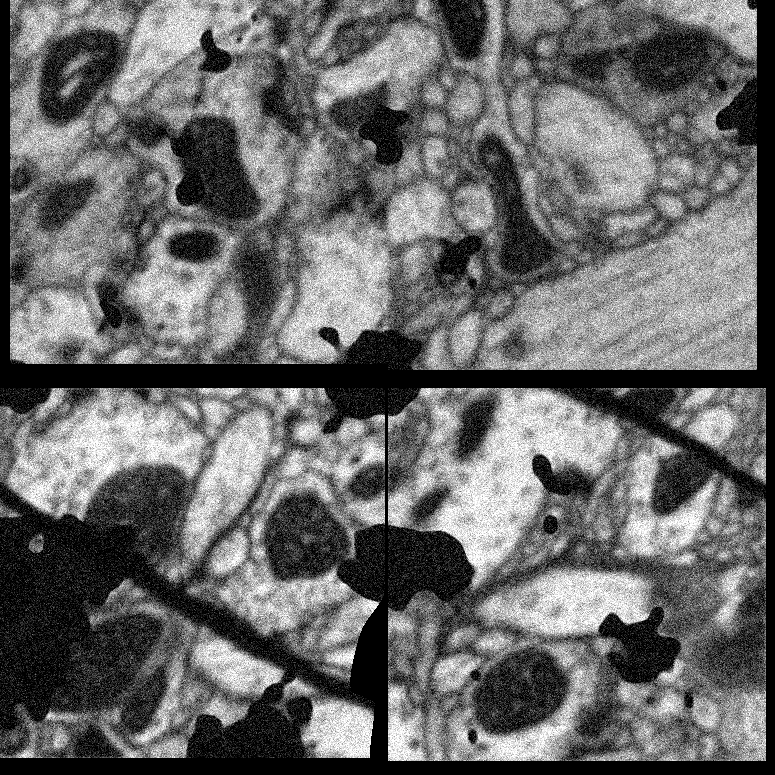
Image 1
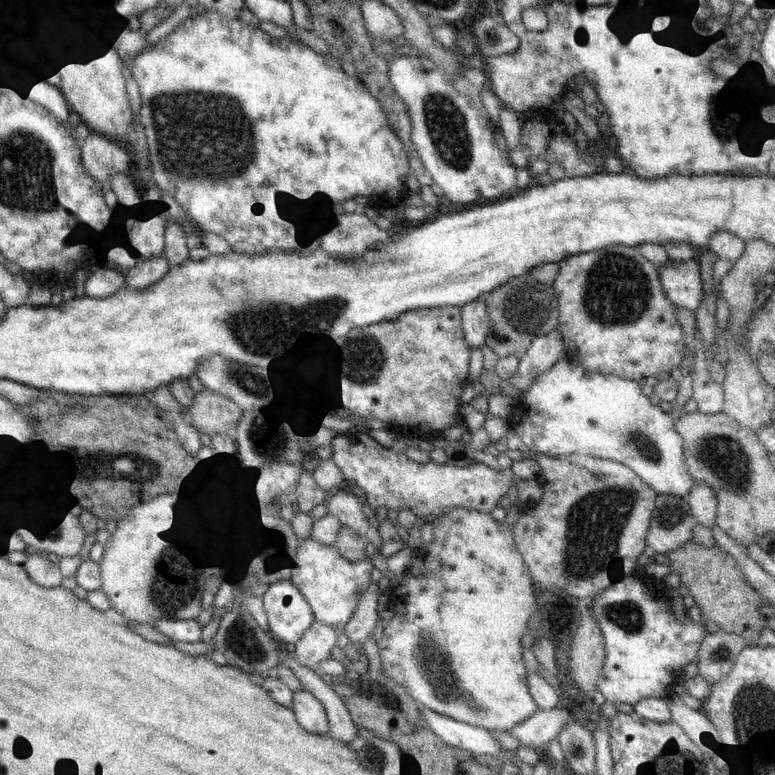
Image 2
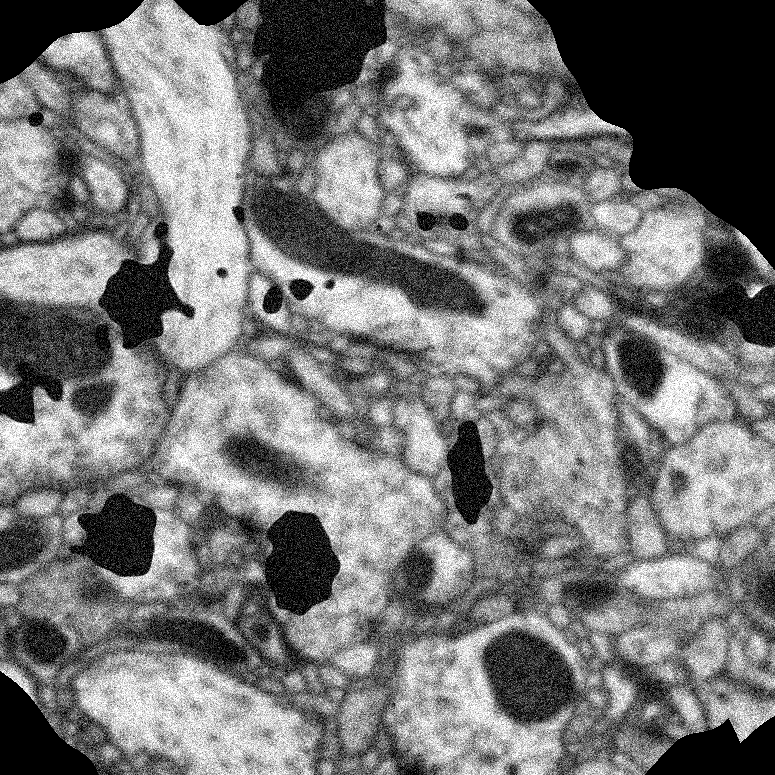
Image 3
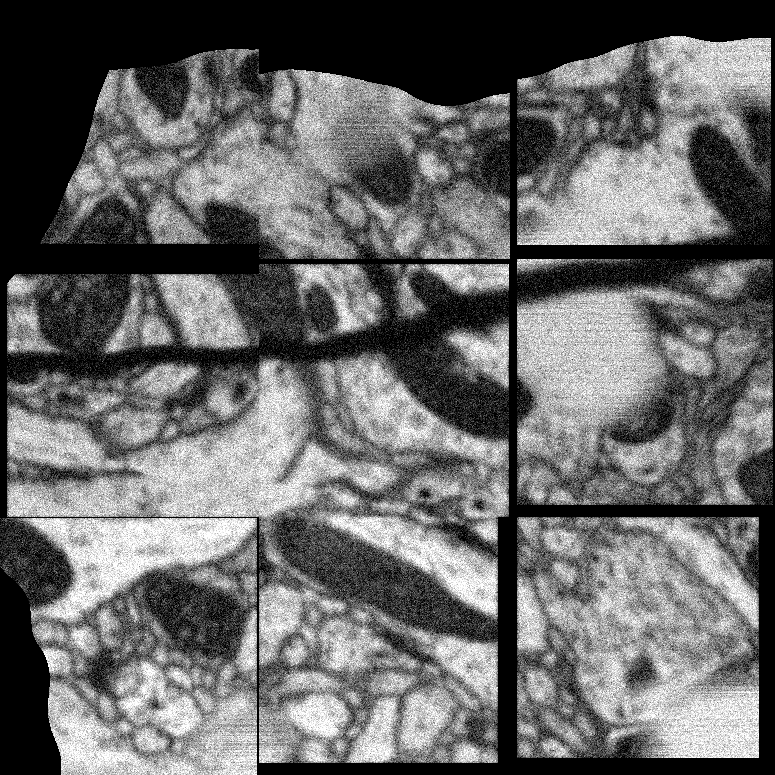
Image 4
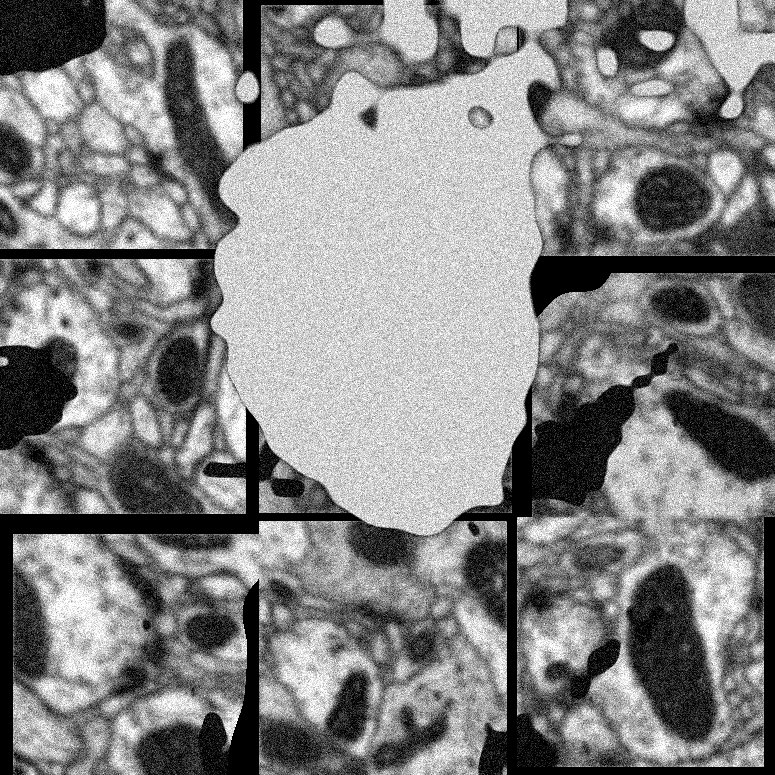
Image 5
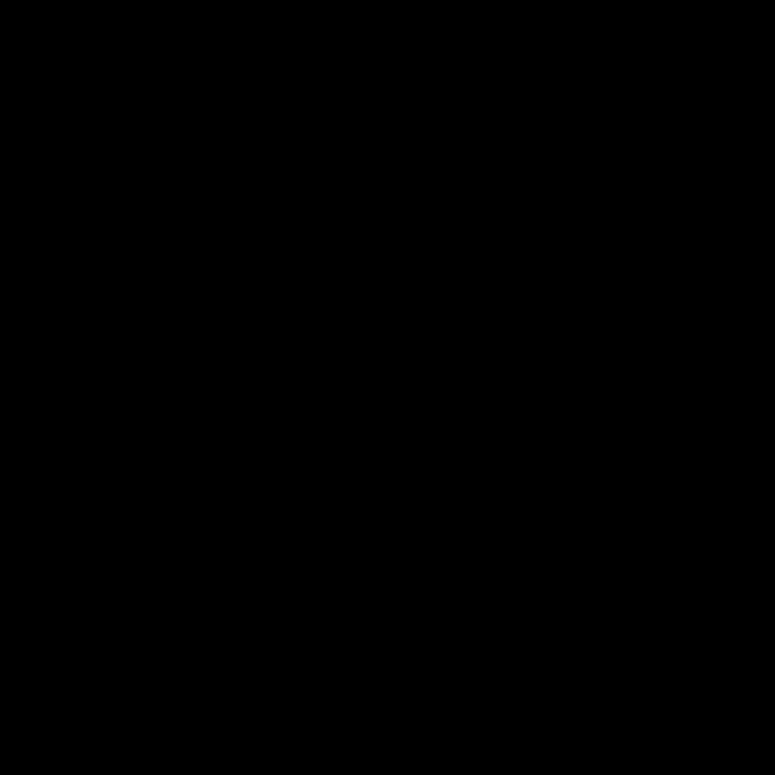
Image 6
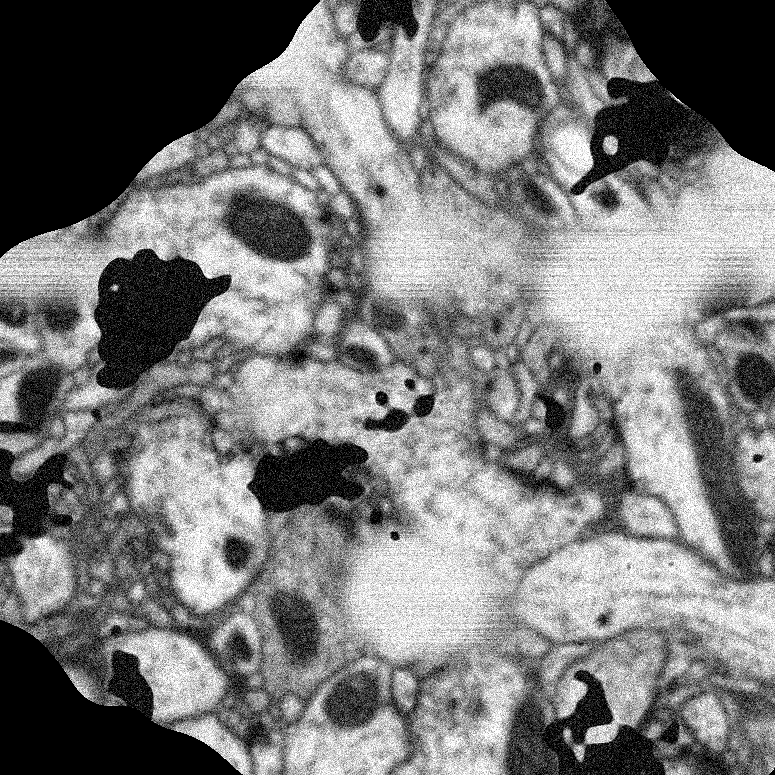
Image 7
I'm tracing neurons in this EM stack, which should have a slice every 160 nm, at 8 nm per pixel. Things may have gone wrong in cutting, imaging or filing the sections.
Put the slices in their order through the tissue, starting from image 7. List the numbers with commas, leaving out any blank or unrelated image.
7, 3, 4, 5, 1, 2

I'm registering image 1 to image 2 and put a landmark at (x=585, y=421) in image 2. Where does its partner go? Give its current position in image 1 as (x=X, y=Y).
(x=223, y=7)

